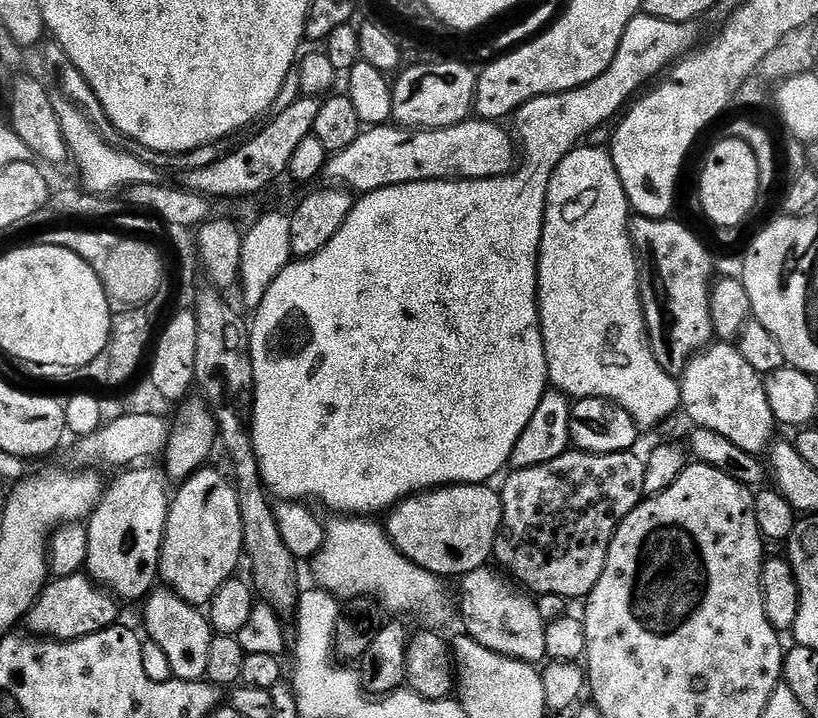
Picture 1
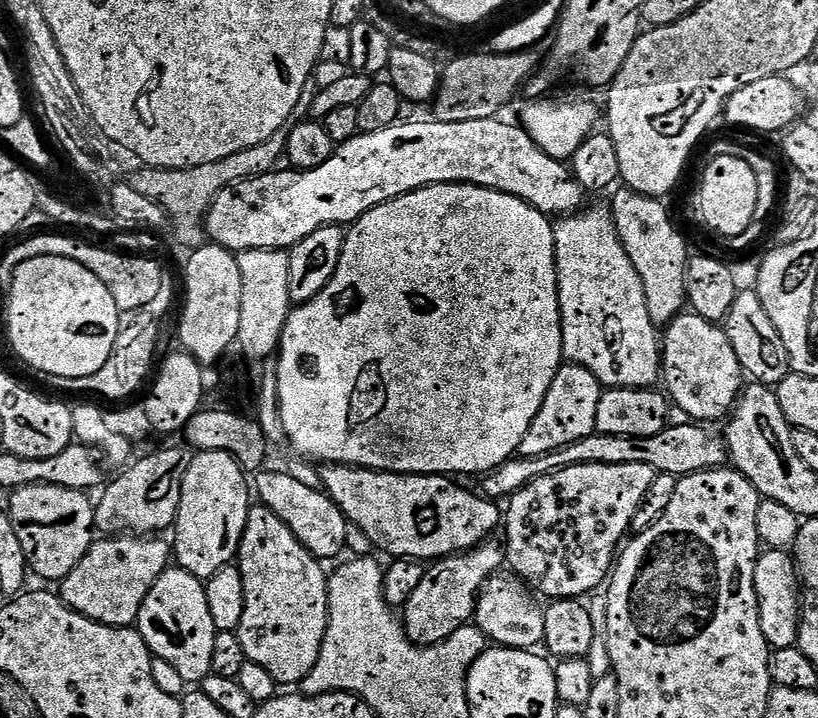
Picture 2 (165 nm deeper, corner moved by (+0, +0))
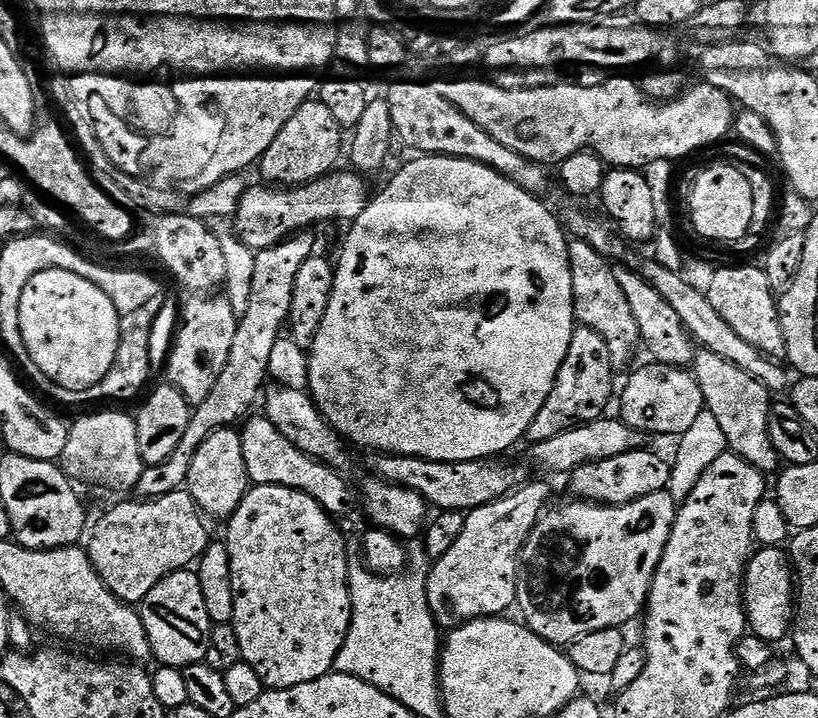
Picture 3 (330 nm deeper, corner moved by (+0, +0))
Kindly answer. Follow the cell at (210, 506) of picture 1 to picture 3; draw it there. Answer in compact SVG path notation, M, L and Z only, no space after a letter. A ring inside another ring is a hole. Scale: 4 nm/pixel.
M231 427L218 428L215 432L211 432L206 442L198 446L188 467L186 491L196 501L196 507L208 518L211 516L231 517L236 507L242 502L244 495L248 493L249 487L250 481L242 454L240 432Z

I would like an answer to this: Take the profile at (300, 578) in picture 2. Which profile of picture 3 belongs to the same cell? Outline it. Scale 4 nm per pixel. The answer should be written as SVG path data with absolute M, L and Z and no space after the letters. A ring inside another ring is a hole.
M257 484L249 487L227 524L226 543L236 607L234 620L243 663L258 670L258 678L262 678L268 690L302 686L302 682L314 682L328 675L333 671L336 655L352 620L346 576L335 568L344 544L339 530L332 525L335 524L333 517L314 497L297 488Z

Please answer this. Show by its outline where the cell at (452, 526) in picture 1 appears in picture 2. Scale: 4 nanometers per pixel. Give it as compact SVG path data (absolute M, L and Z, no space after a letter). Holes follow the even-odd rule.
M326 464L319 469L323 491L327 496L338 505L342 514L345 516L349 525L356 527L369 539L371 547L378 550L381 548L384 552L389 552L392 558L407 558L412 561L435 562L443 560L445 556L455 556L469 552L471 548L476 548L489 539L488 536L492 531L499 529L502 524L502 508L495 500L488 499L487 496L479 491L471 492L468 488L463 488L463 483L457 482L455 479L447 476L409 476L398 472L375 472L371 466L366 468L354 468L350 464Z

